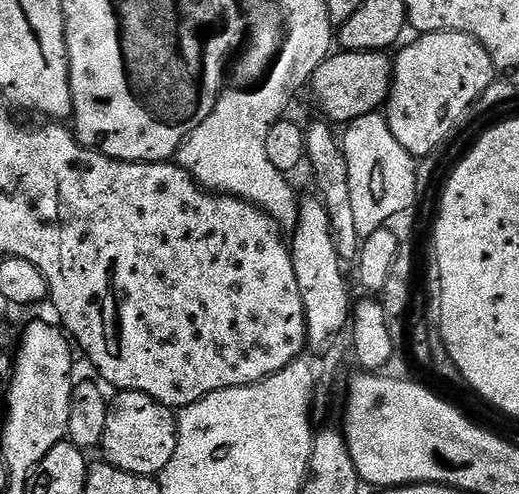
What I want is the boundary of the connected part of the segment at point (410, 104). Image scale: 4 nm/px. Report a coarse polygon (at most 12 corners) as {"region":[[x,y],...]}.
{"region":[[444,30],[393,58],[387,117],[425,160],[495,81],[487,48]]}

